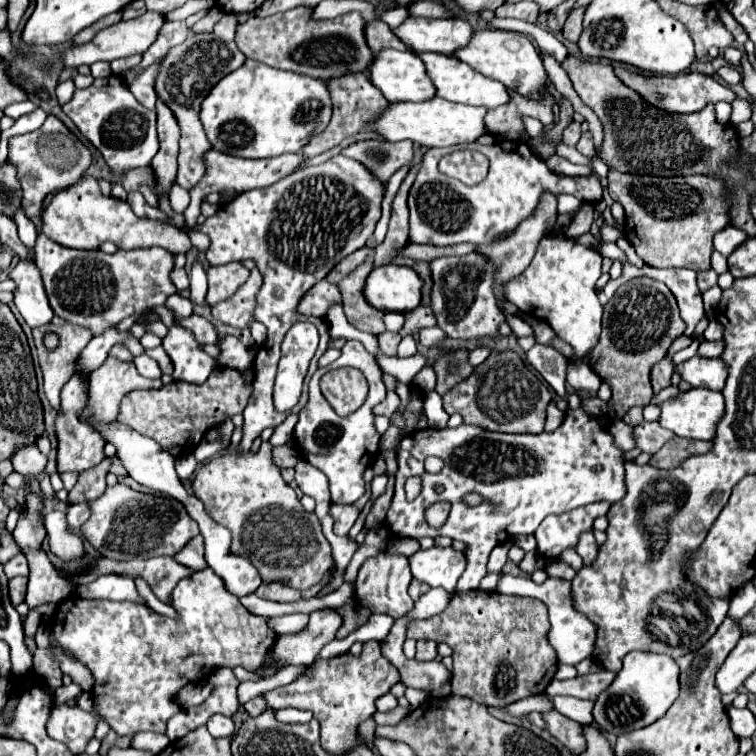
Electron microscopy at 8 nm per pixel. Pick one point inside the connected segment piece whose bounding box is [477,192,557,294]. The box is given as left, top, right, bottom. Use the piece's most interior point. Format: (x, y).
(514, 254)

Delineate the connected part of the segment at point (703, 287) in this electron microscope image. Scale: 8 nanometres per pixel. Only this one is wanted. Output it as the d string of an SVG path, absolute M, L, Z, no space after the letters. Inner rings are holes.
M712 268L707 271L698 272L697 274L697 285L701 293L717 285L717 282L718 274Z

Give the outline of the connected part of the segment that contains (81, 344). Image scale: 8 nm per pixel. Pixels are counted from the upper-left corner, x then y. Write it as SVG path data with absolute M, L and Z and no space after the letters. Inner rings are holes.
M65 322L63 326L55 326L55 324L45 324L45 326L37 326L33 328L33 340L37 346L37 356L39 356L39 366L43 370L43 388L45 388L45 396L51 402L51 406L59 412L59 392L63 388L63 384L69 380L69 376L73 374L73 366L77 356L81 354L81 350L89 344L89 340L93 338L93 334L77 324ZM45 332L57 332L59 334L59 348L53 352L47 352L43 346L41 336Z

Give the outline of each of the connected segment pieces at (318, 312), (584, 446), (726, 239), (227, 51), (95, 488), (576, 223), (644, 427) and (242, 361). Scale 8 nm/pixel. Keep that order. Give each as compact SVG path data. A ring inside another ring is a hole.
M321 280L321 284L315 284L311 288L311 292L305 294L305 300L301 300L301 304L299 304L299 312L307 314L307 316L325 318L333 304L341 304L339 286L329 284L327 280Z
M583 408L565 410L565 419L555 432L541 432L541 434L501 434L501 432L489 432L479 426L459 426L459 428L425 428L417 430L411 436L407 436L401 442L399 448L399 472L397 472L397 482L395 482L395 496L391 502L391 508L387 512L387 526L395 536L411 536L411 538L421 538L421 536L449 536L453 540L461 540L469 544L469 564L459 578L455 590L457 592L467 592L467 590L477 590L481 580L487 576L487 558L489 552L519 534L533 534L537 526L543 522L545 516L573 510L577 506L585 506L591 502L607 500L609 504L619 502L625 496L625 458L623 450L615 446L613 434L597 422L597 416L585 412ZM429 456L439 456L445 462L445 468L439 474L427 474L423 470L423 462ZM601 464L603 472L593 472L593 466ZM409 476L421 476L423 478L423 490L419 498L407 500L405 498L405 480ZM435 486L443 486L443 492L437 494ZM467 492L479 492L485 502L479 506L469 506L463 502L463 496ZM447 500L451 502L451 514L445 526L439 530L425 526L425 508L433 502Z
M723 228L717 238L715 238L715 250L721 252L725 258L739 246L747 240L749 236L743 232L743 230L729 230L729 228Z
M191 34L183 44L169 50L161 74L157 78L157 96L173 108L177 122L181 124L181 152L179 152L179 174L177 184L185 190L191 190L205 174L205 154L211 150L211 144L205 136L203 124L199 120L199 106L209 94L209 90L229 72L237 70L245 62L243 52L235 42L223 42L215 34Z
M113 458L104 459L97 468L91 468L89 472L81 472L77 484L69 492L67 504L75 504L81 500L97 500L105 492L105 476L109 472Z
M583 206L583 208L577 212L577 216L573 218L573 222L571 222L571 226L567 228L565 236L569 236L569 238L581 236L581 234L589 232L591 224L593 224L593 208L591 208L591 206Z
M641 422L639 426L635 426L635 440L637 440L637 446L643 450L643 452L649 452L649 454L655 454L663 448L665 442L669 442L675 434L661 428L659 422Z
M227 336L225 340L219 340L219 348L221 348L219 364L233 366L237 370L245 370L245 368L253 366L255 354L249 352L235 336Z

